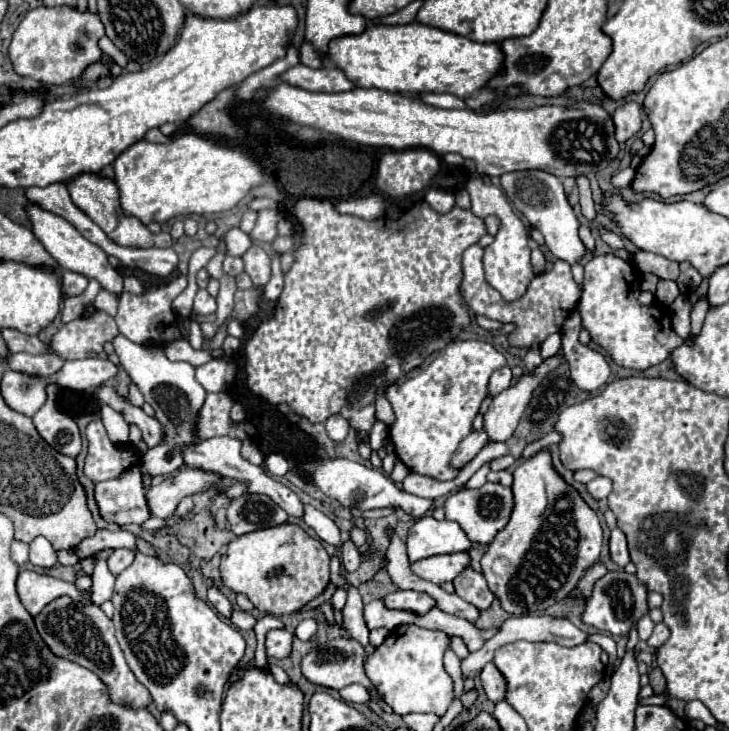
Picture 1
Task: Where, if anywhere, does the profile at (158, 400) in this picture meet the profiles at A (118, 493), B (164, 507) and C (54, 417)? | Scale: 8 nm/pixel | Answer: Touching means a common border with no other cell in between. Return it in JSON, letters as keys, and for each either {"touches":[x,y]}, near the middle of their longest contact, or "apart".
{"A":{"touches":[139,470]},"B":{"touches":[175,471]},"C":"apart"}

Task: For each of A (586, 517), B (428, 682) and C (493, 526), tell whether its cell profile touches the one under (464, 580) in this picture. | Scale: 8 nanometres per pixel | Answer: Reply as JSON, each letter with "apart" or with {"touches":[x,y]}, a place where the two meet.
{"A":{"touches":[487,584]},"B":"apart","C":"apart"}

